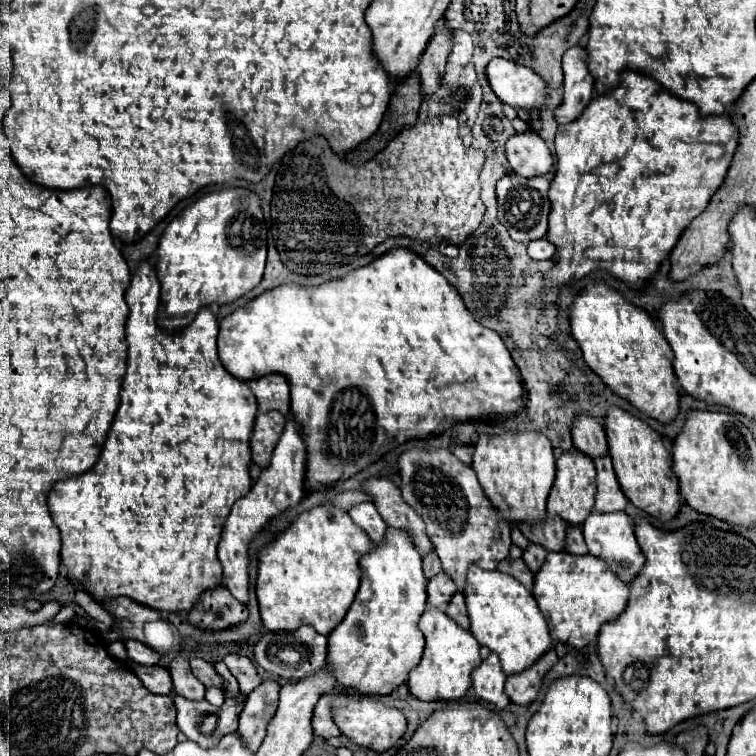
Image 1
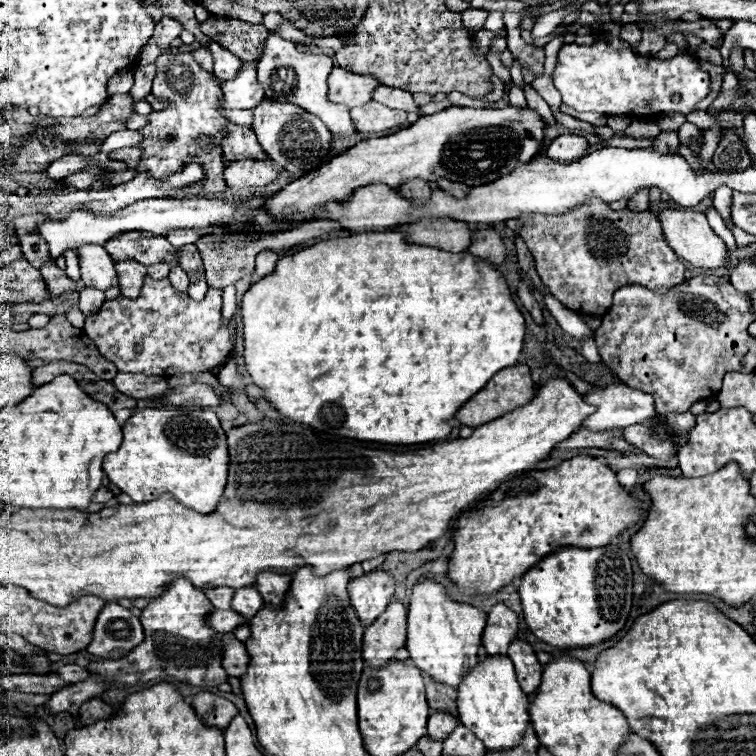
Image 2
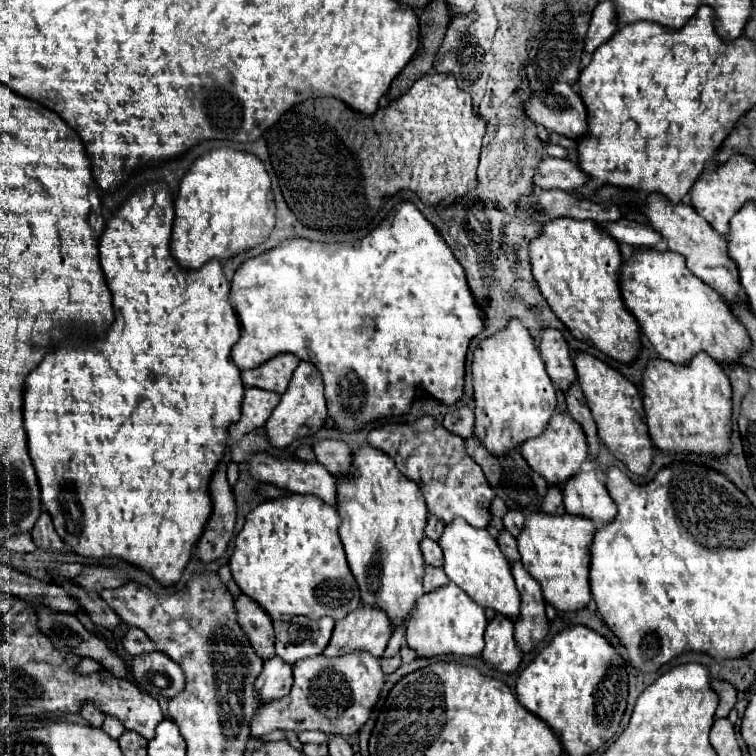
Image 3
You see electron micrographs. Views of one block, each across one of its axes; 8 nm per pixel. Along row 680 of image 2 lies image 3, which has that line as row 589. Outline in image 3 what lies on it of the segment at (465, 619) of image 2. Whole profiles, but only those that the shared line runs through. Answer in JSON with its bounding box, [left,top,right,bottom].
[406,582,484,658]

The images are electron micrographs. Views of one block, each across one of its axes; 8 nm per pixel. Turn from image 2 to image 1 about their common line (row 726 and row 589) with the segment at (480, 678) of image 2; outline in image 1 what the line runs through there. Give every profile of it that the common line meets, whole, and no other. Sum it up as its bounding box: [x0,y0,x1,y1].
[466,566,552,674]

